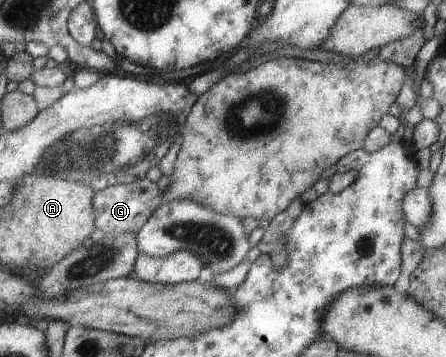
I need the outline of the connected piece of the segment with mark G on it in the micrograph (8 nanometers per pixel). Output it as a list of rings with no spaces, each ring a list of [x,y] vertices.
[[[141,178],[135,182],[106,186],[93,197],[93,214],[95,227],[105,233],[134,234],[146,225],[150,216],[163,204],[163,191],[148,178]]]

